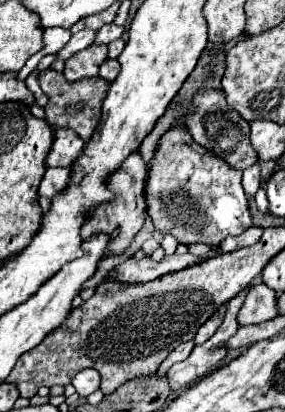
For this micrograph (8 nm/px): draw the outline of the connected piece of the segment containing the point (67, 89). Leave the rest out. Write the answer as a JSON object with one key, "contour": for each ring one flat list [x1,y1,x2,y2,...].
{"contour":[[47,69,41,77,39,77,39,85,43,89,43,93,47,95,49,103,45,105,45,113,47,113,47,121,51,125,57,125,57,127,69,127,73,129,83,141,87,141,93,131,97,129,99,125,99,119,101,119,101,105,103,105,103,99,105,99,105,93,109,89,109,83,103,81,101,77,85,77,85,79,79,79,79,81,73,81,69,83,63,73,57,73,53,69]]}

